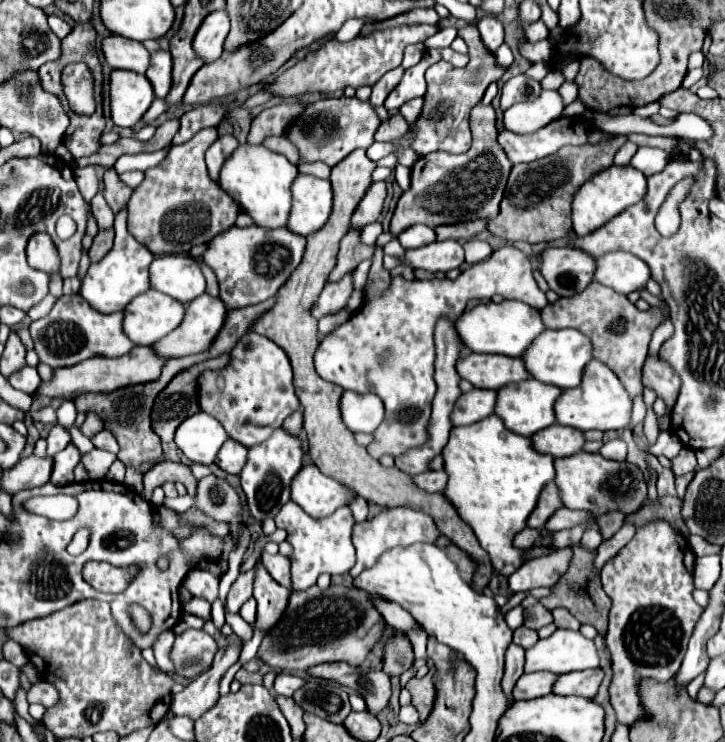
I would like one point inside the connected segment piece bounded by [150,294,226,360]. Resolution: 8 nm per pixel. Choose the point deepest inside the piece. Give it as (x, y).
(205, 315)

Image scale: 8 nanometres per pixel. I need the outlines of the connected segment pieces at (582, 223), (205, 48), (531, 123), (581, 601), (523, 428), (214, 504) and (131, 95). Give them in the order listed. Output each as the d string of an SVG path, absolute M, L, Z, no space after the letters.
M612 164L596 174L592 174L592 178L588 178L588 182L584 182L584 186L580 186L580 190L574 194L572 200L572 230L576 232L576 236L586 236L592 230L600 228L604 222L612 220L616 214L620 214L622 210L626 210L628 206L640 202L646 194L646 176L632 168L630 164L626 166L618 166Z
M224 10L212 12L204 18L204 22L200 24L200 28L196 30L196 36L192 40L192 48L204 64L210 64L216 58L220 58L228 30L230 30L230 22L228 22L228 14L224 14Z
M542 90L534 102L520 102L504 112L504 128L514 134L532 134L552 120L560 118L564 110L562 98L556 90Z
M578 544L572 546L574 550L574 558L570 562L568 572L560 578L560 582L552 588L554 592L548 598L542 598L542 606L546 606L548 610L554 610L558 606L570 610L570 614L574 618L580 620L580 624L592 624L600 634L606 634L608 630L608 610L610 610L610 598L604 594L600 580L594 574L594 566L592 560L596 556L596 552L588 552L584 548L580 548Z
M528 378L524 382L516 382L516 384L508 384L504 388L500 388L496 392L496 408L494 412L504 420L504 424L508 426L508 430L520 434L520 436L532 436L542 428L548 428L556 422L554 416L554 402L556 398L562 394L560 388L550 386L550 384L542 384L536 378Z
M206 476L198 482L198 496L176 496L176 498L164 498L164 506L176 510L176 512L186 512L190 506L198 506L206 514L210 514L216 520L228 520L230 522L230 532L236 540L238 536L238 522L242 522L240 514L240 500L232 486L218 478L218 476Z
M132 70L110 72L110 116L120 128L134 128L150 108L154 90L144 74Z

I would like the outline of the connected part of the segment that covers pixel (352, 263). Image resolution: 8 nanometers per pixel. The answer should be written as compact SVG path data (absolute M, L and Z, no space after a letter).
M352 228L342 240L340 240L340 252L338 252L338 264L330 274L330 282L340 280L346 272L354 270L362 260L372 258L374 254L374 246L364 246L360 240L360 232L358 228Z

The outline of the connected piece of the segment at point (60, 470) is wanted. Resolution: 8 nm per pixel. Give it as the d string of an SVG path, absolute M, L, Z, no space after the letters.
M70 442L60 454L54 456L54 472L52 472L52 478L50 482L56 482L56 484L70 484L72 482L72 472L78 464L78 458L80 458L80 452L78 448Z

